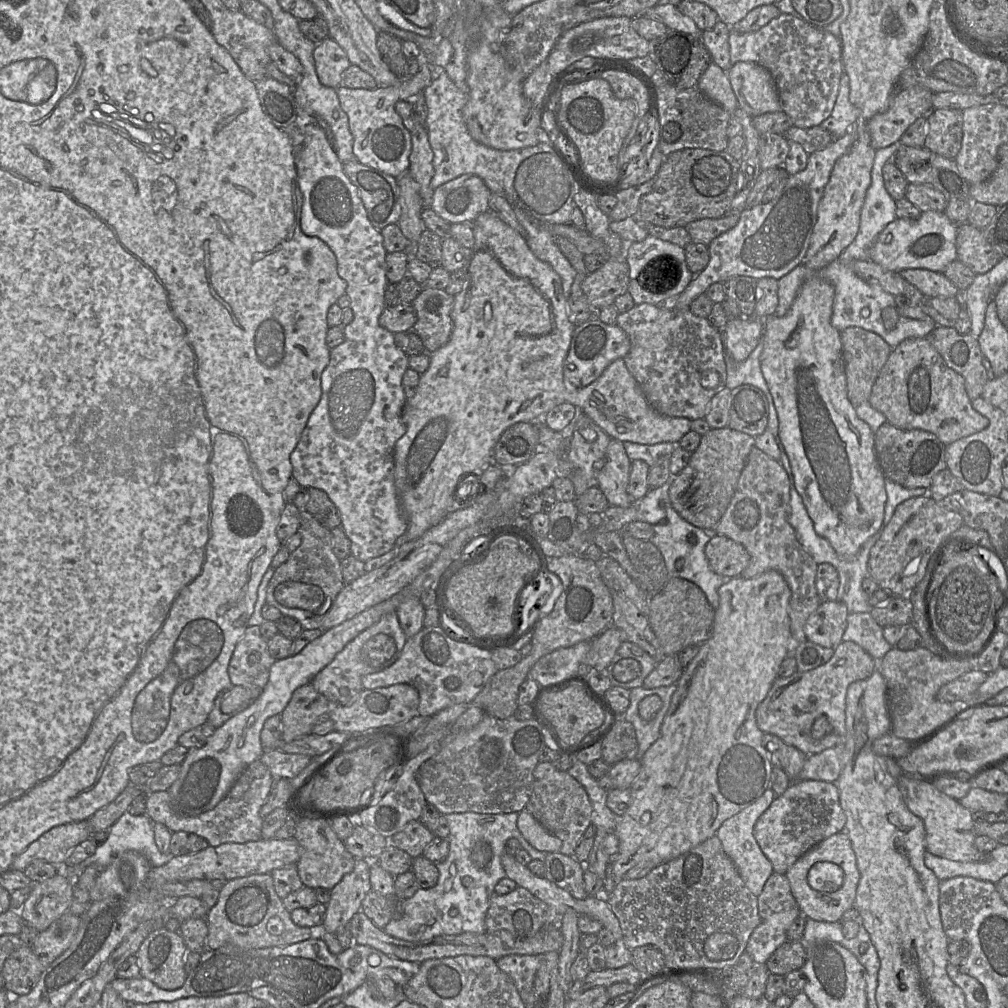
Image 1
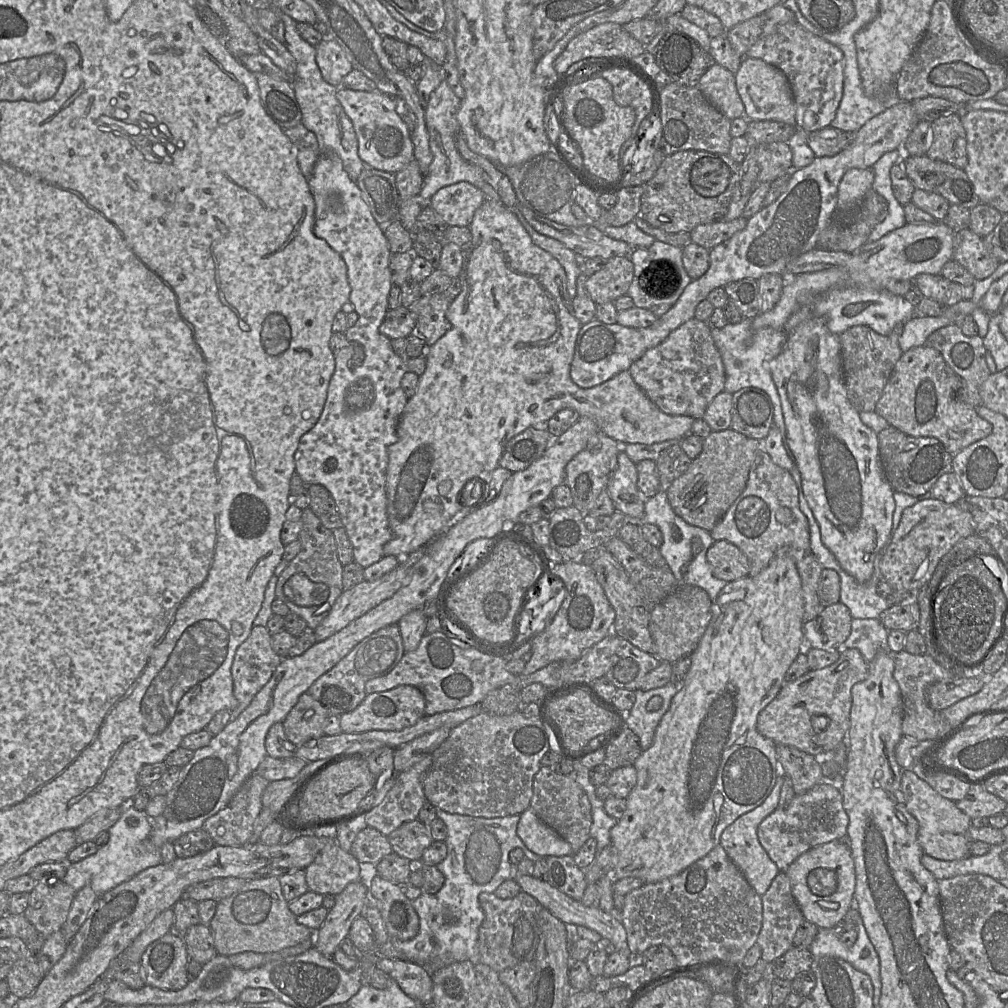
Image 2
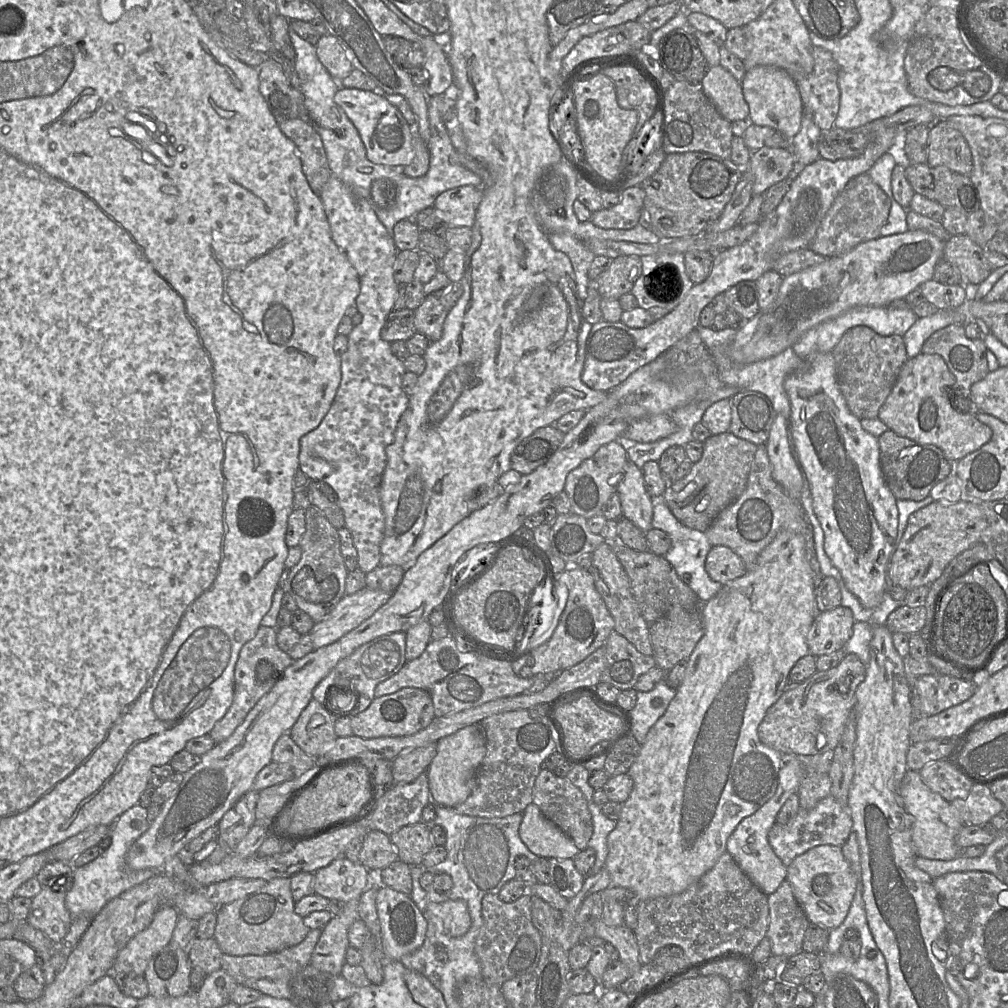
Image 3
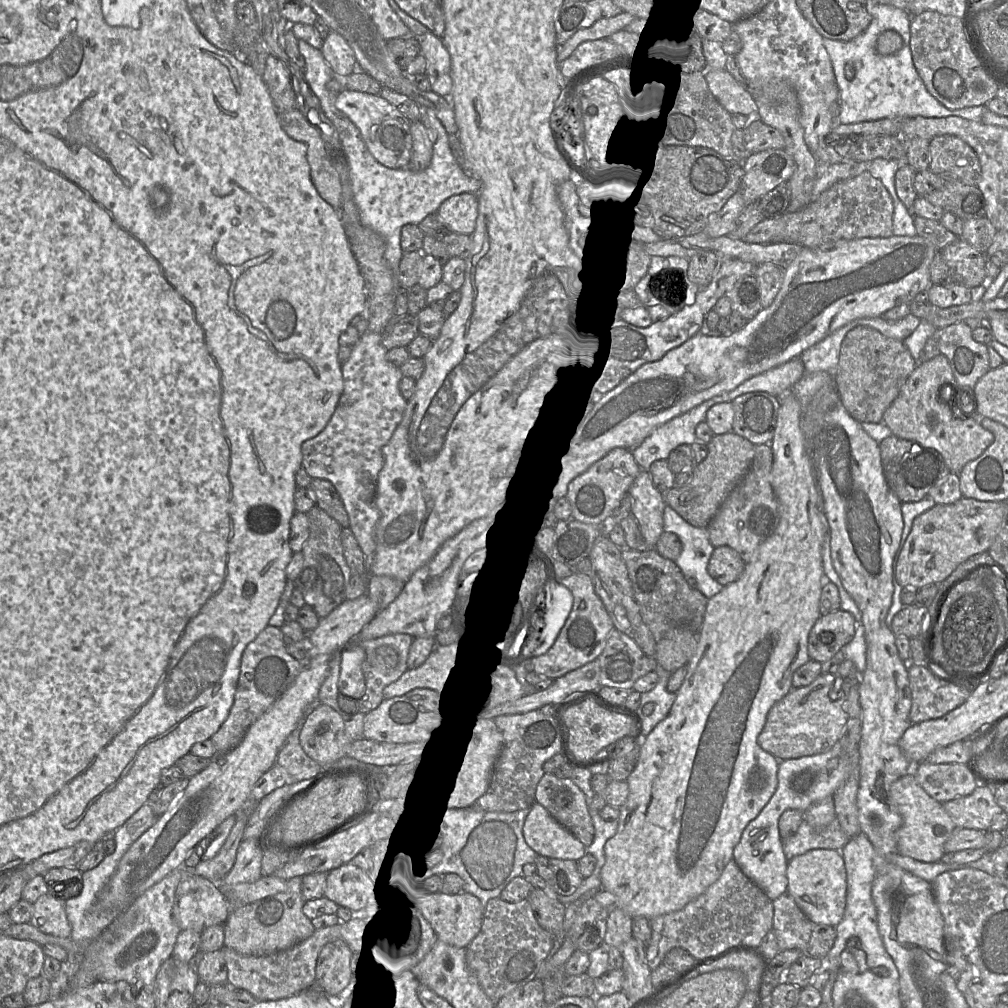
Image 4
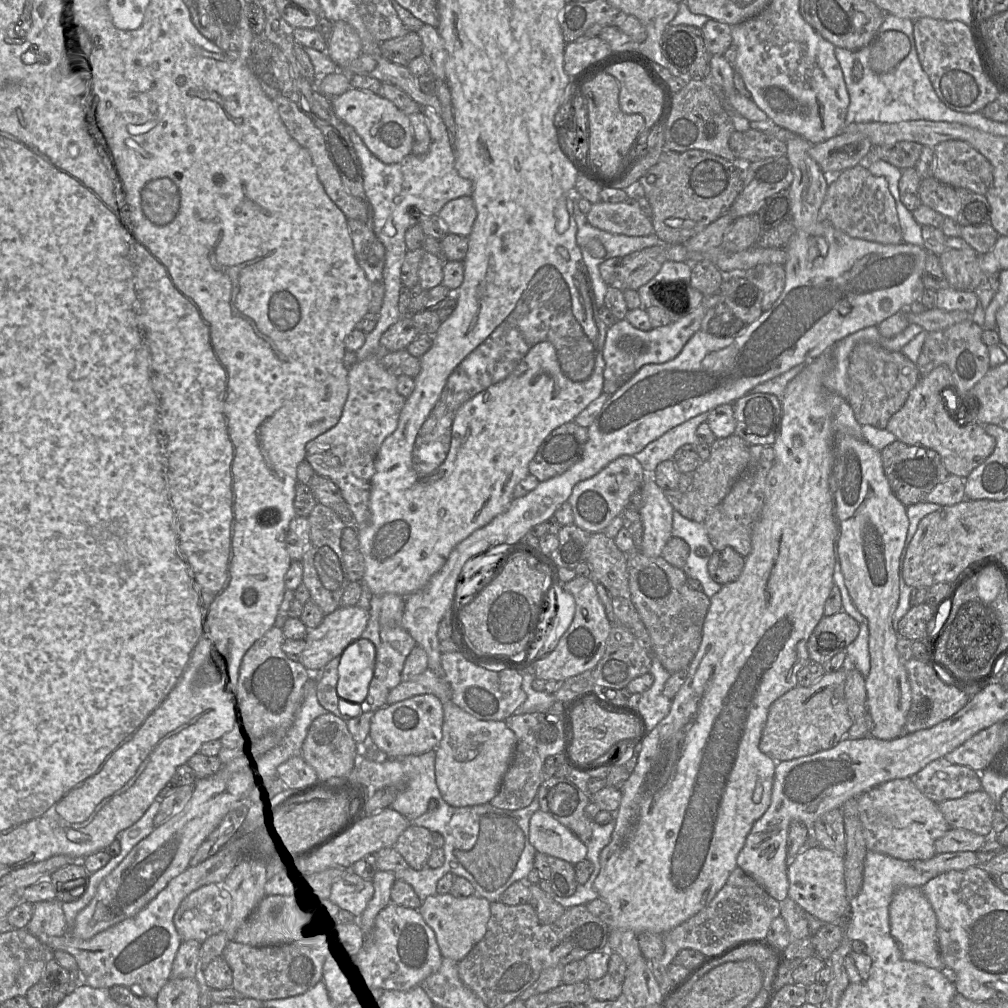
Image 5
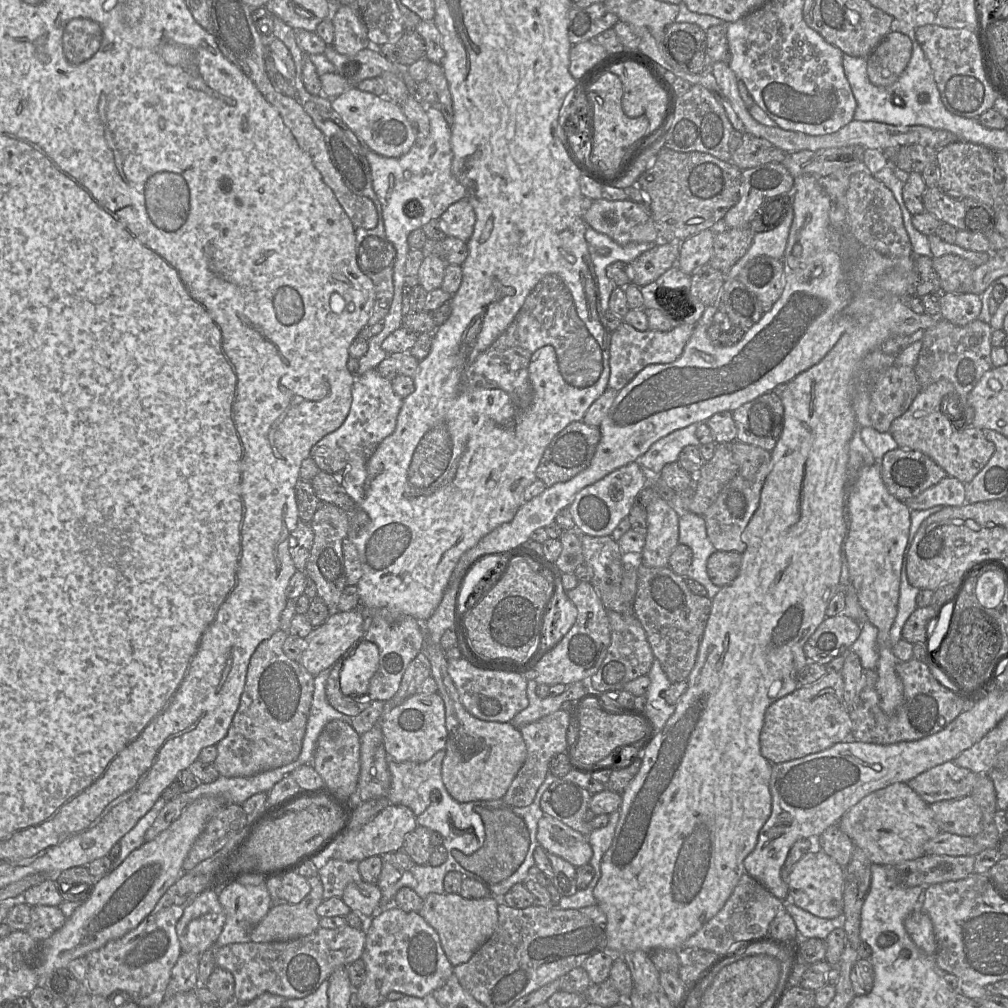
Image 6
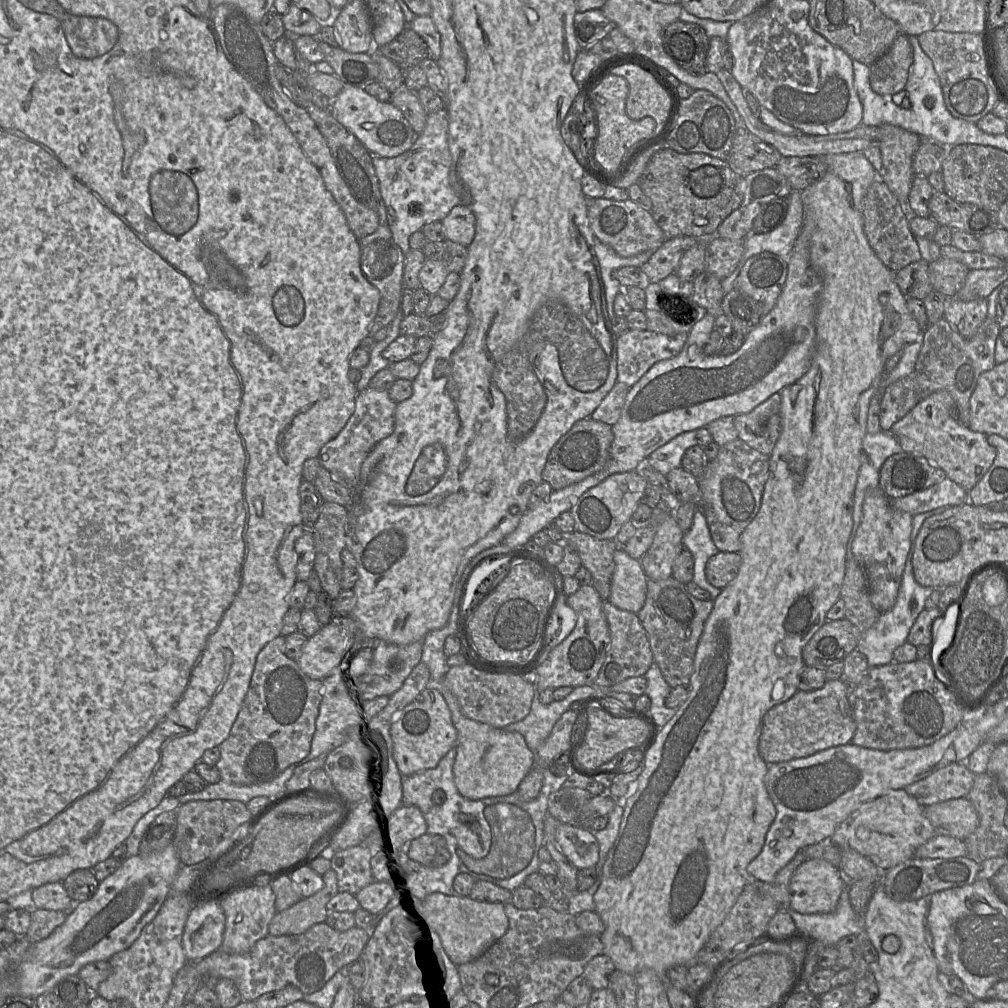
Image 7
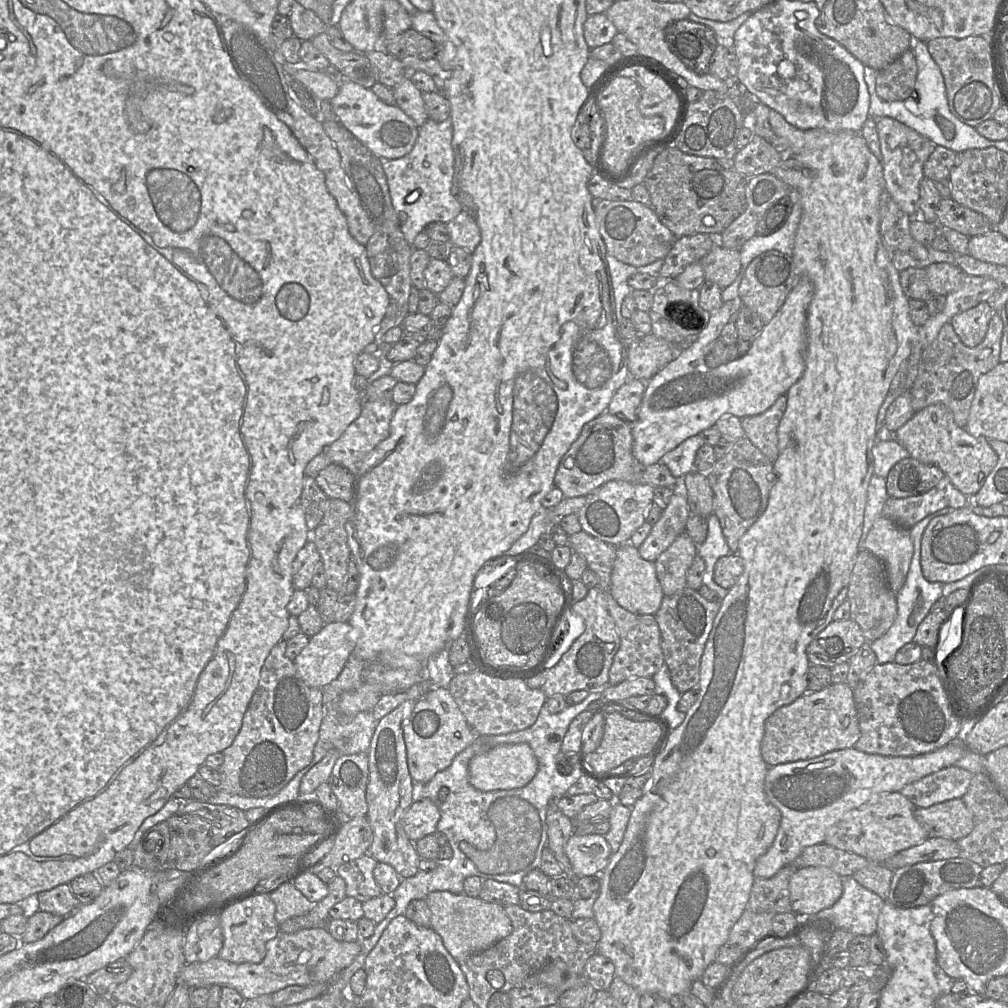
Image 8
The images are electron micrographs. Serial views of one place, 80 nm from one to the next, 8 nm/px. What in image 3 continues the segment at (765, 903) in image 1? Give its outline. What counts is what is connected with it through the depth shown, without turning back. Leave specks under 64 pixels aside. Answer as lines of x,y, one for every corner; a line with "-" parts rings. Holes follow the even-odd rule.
787,879
767,896
767,900
769,925
766,937
771,942
772,955
790,957
803,951
803,938
810,922
796,901

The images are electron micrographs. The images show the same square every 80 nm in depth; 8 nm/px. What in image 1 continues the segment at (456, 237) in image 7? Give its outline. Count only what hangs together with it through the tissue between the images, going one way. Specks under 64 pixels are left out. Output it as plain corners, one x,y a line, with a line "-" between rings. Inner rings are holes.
463,174
437,187
429,206
449,223
473,222
481,213
488,211
490,195
491,191
480,177

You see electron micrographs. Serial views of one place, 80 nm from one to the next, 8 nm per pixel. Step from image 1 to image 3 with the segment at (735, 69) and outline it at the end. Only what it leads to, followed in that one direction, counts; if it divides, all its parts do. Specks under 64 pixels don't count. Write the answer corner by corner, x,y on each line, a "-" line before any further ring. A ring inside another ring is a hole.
756,66
746,71
740,84
749,106
750,123
777,129
789,140
791,150
791,142
801,129
804,115
804,107
796,82
782,69

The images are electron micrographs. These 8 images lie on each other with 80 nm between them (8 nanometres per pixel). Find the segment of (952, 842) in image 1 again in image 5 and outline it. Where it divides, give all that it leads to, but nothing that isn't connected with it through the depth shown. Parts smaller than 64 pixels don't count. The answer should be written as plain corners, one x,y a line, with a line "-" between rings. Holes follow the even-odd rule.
911,778
893,779
875,786
858,796
858,813
868,851
915,862
932,858
935,841
942,837
950,826
938,804
926,797

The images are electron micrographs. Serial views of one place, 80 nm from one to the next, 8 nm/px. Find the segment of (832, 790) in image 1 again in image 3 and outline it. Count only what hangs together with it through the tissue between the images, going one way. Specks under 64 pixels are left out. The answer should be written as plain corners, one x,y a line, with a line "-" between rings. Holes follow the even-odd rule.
829,795
813,808
799,808
797,815
786,824
775,823
768,833
768,842
782,863
787,867
799,855
820,845
842,847
852,832
852,819
847,807
843,807

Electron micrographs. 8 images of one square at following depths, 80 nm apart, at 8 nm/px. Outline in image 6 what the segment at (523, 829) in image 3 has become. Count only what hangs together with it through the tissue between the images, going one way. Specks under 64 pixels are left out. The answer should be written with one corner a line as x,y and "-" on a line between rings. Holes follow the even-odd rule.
547,814
538,822
537,841
546,852
563,858
575,867
588,864
593,855
587,837

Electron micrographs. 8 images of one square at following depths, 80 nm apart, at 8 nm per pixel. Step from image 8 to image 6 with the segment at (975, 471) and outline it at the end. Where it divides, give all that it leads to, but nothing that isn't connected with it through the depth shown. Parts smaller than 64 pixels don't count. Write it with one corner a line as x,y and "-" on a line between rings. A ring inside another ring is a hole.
939,380
920,390
909,409
893,420
889,433
896,441
898,448
916,450
930,457
947,474
966,484
987,464
992,457
995,446
986,439
981,429
973,426
959,429
958,419
952,416
948,399
956,395
955,388
948,380

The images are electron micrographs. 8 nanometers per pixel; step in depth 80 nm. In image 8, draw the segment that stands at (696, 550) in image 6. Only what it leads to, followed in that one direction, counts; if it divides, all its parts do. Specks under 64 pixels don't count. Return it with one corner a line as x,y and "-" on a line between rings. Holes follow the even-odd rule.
711,514
706,518
708,533
705,541
697,545
697,555
700,556
705,564
703,575
703,585
717,593
719,598
723,599
729,589
722,588
713,580
714,566
717,560
723,556
731,554
730,548
723,535
719,519

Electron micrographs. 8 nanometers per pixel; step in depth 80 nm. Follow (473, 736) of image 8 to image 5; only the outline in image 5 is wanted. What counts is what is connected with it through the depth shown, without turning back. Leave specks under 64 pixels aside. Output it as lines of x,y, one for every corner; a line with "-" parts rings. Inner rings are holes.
416,695
375,711
371,719
368,743
388,758
422,755
435,750
439,745
443,736
443,721
443,706
435,695

